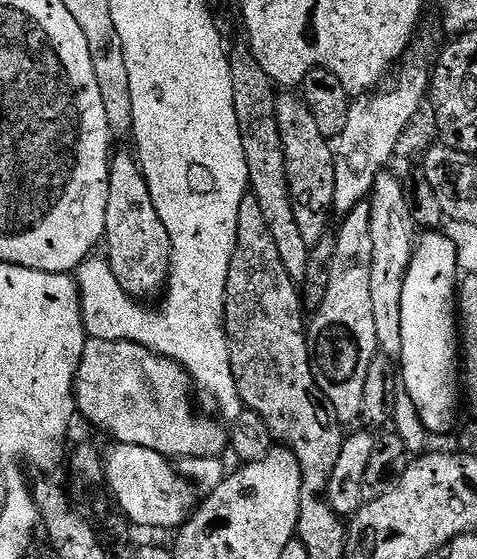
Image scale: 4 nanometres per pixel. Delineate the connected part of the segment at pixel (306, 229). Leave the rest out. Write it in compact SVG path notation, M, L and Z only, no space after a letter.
M283 93L276 98L277 125L280 129L281 145L284 147L285 173L292 199L294 220L305 245L312 248L328 232L327 213L335 206L333 201L333 153L332 144L317 129L316 118L295 93Z

